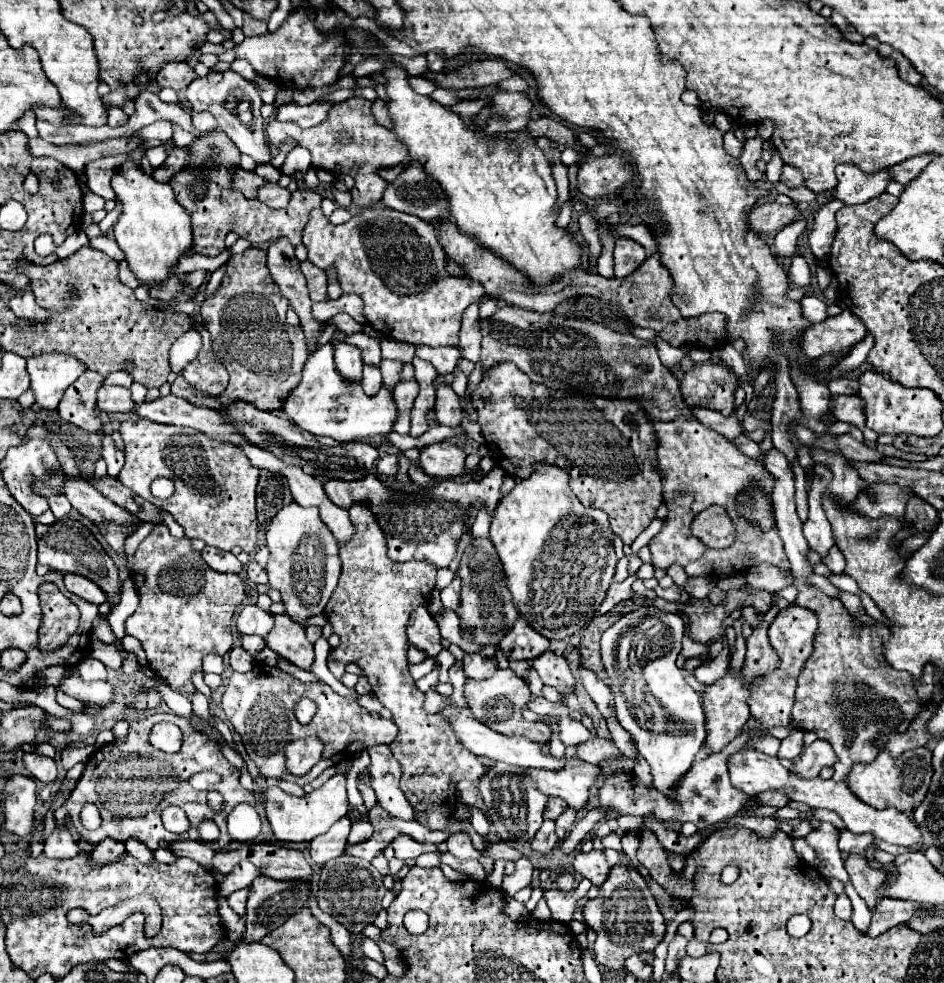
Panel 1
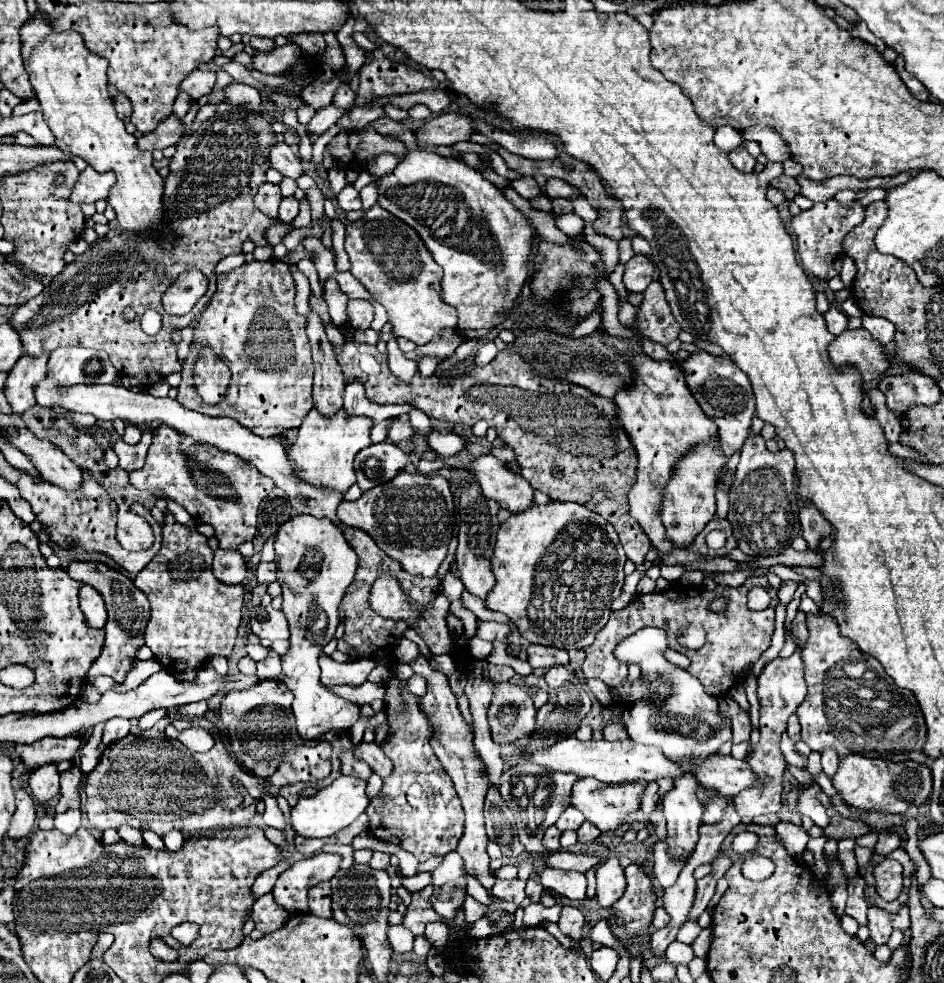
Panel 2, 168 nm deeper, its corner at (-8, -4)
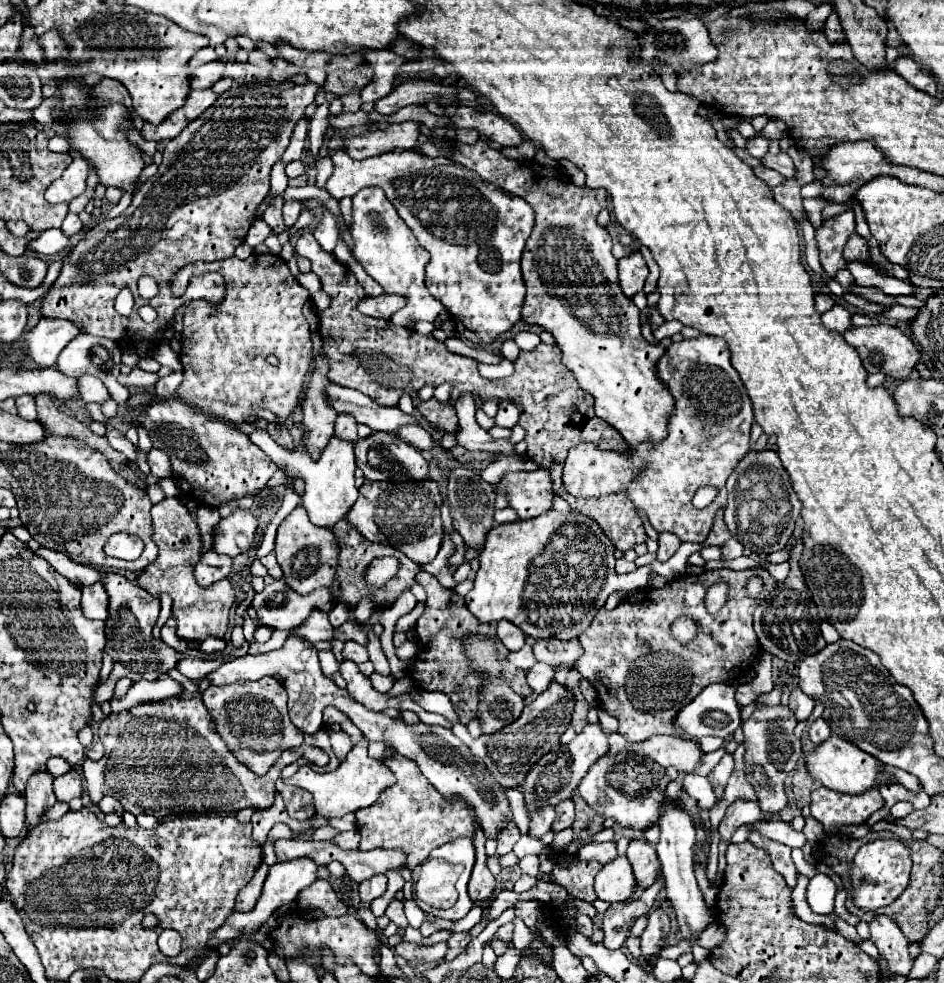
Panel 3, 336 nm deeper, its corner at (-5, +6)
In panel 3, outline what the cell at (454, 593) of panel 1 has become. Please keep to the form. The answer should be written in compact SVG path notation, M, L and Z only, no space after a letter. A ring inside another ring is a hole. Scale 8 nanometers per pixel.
M504 619L496 623L496 635L508 651L518 651L526 639L526 635L516 625L512 625L510 621L504 621Z

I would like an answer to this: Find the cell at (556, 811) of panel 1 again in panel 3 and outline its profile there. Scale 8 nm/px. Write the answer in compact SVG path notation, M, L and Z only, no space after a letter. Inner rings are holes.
M566 799L556 805L556 821L552 823L554 831L562 831L566 827L572 827L574 823L574 801Z

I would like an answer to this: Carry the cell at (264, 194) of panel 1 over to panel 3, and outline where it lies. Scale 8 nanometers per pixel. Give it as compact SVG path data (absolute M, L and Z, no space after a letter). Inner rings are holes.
M284 201L282 215L284 215L284 223L286 223L286 227L292 227L292 225L296 223L296 219L298 219L300 211L302 211L300 201Z

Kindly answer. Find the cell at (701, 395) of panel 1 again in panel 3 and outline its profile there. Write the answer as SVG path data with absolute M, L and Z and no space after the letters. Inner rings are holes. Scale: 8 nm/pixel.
M698 335L696 339L682 339L680 343L672 343L666 355L658 361L658 375L670 387L676 399L676 409L668 423L668 437L662 441L662 445L650 447L650 443L644 443L642 447L636 449L636 453L620 455L614 451L600 451L592 443L580 443L570 449L564 461L564 475L562 475L564 487L570 495L584 499L624 493L634 503L636 509L648 515L652 527L658 533L670 531L676 533L682 541L704 543L712 529L714 513L720 507L726 507L724 483L732 475L738 459L742 459L746 451L750 451L750 427L754 421L752 403L738 371L730 363L728 343L720 337ZM702 485L716 487L718 497L710 503L710 507L696 509L692 507L692 495Z

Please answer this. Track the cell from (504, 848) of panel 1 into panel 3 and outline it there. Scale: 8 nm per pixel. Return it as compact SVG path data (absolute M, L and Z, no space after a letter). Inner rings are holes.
M608 841L608 843L588 843L588 845L584 845L580 851L578 851L578 859L596 859L598 863L608 863L608 861L612 861L614 857L616 857L618 853L616 853L616 845L614 845L614 841Z

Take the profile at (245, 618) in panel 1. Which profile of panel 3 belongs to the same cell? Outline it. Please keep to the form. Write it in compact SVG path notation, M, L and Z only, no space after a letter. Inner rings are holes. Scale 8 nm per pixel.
M284 579L276 581L274 585L268 585L262 593L256 593L252 601L252 609L256 617L274 629L294 629L298 627L310 613L312 607L330 611L336 605L334 593L330 589L318 589L314 595L298 595L294 593Z

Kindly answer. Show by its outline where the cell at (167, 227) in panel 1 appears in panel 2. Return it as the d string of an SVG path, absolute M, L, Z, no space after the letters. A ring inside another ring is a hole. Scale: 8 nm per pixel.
M41 13L21 29L21 43L25 69L37 91L45 121L55 135L55 145L81 157L99 173L115 173L117 181L109 191L109 205L115 209L121 229L155 229L163 219L163 179L153 169L151 153L137 147L137 137L129 135L125 123L117 117L113 97L107 91L107 61L89 53L79 33L53 31Z

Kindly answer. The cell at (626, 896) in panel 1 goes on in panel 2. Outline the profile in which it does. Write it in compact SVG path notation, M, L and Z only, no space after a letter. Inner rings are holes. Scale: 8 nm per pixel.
M631 863L625 869L625 877L627 877L625 895L609 911L629 933L635 935L651 925L657 895L653 891L653 881L649 879L649 875L643 871L641 865Z

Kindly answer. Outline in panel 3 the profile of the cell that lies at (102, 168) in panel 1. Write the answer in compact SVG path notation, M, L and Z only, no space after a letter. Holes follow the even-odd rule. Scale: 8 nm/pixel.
M76 157L62 173L60 179L56 179L46 189L46 201L48 203L68 203L74 197L82 195L86 191L86 179L92 171L92 165L84 157Z

